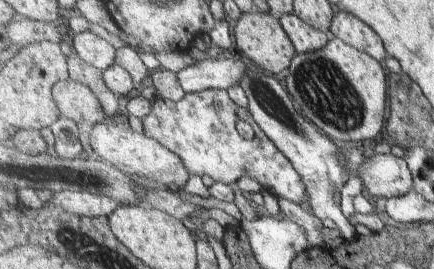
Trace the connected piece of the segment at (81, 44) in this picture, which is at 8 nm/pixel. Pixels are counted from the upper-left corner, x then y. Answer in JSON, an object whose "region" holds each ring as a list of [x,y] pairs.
{"region":[[[90,31],[70,36],[72,50],[86,63],[102,72],[115,65],[117,50],[102,40],[98,34]]]}

